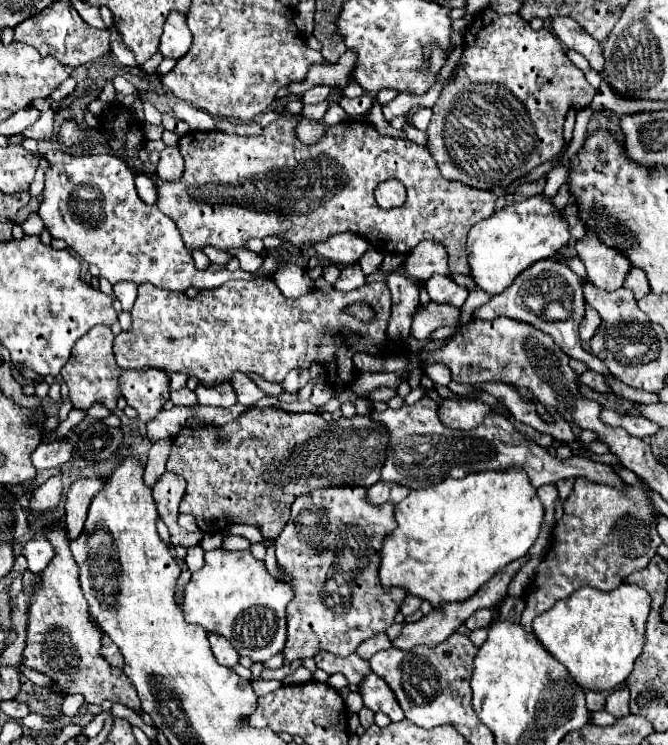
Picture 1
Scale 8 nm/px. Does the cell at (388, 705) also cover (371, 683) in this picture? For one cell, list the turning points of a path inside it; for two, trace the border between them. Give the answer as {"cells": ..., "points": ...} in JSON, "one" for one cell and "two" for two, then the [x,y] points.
{"cells":"one","points":[[381,696],[365,688]]}

